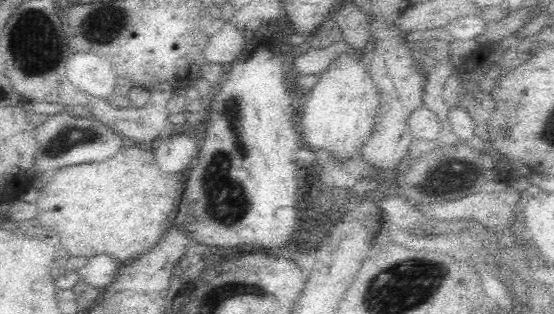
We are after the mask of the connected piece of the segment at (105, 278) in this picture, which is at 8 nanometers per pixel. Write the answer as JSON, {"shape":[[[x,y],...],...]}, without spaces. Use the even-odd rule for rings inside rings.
{"shape":[[[95,255],[84,260],[75,270],[79,280],[91,287],[104,289],[115,279],[120,266],[121,263],[110,259],[108,255]]]}

